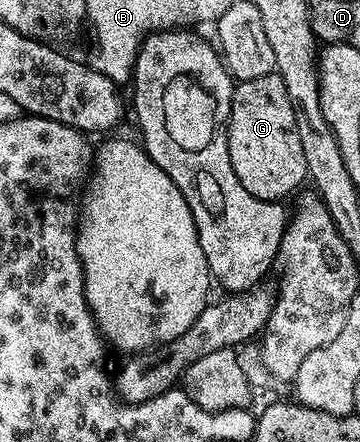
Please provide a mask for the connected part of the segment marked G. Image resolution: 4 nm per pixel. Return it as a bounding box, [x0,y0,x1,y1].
[227,71,308,202]

